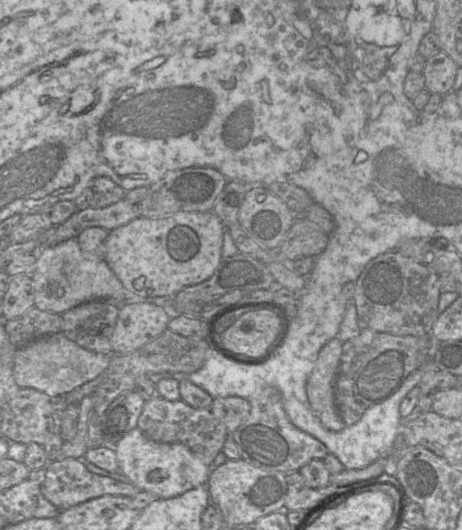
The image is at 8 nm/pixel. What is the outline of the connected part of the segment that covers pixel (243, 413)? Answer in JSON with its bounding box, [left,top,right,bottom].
[210,396,250,434]

